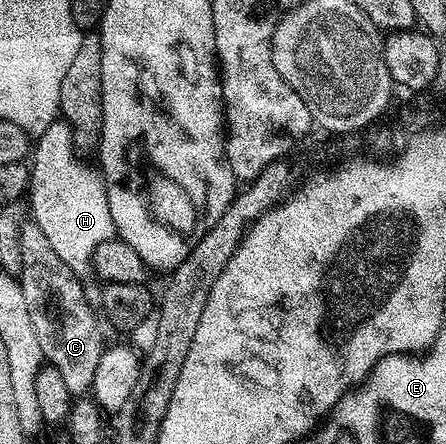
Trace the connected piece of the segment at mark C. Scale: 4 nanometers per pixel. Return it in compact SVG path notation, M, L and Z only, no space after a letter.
M33 220L32 228L21 228L20 246L22 268L18 281L45 363L60 370L70 393L89 393L94 387L96 365L100 363L104 343L86 300L83 281L55 252L47 229Z

